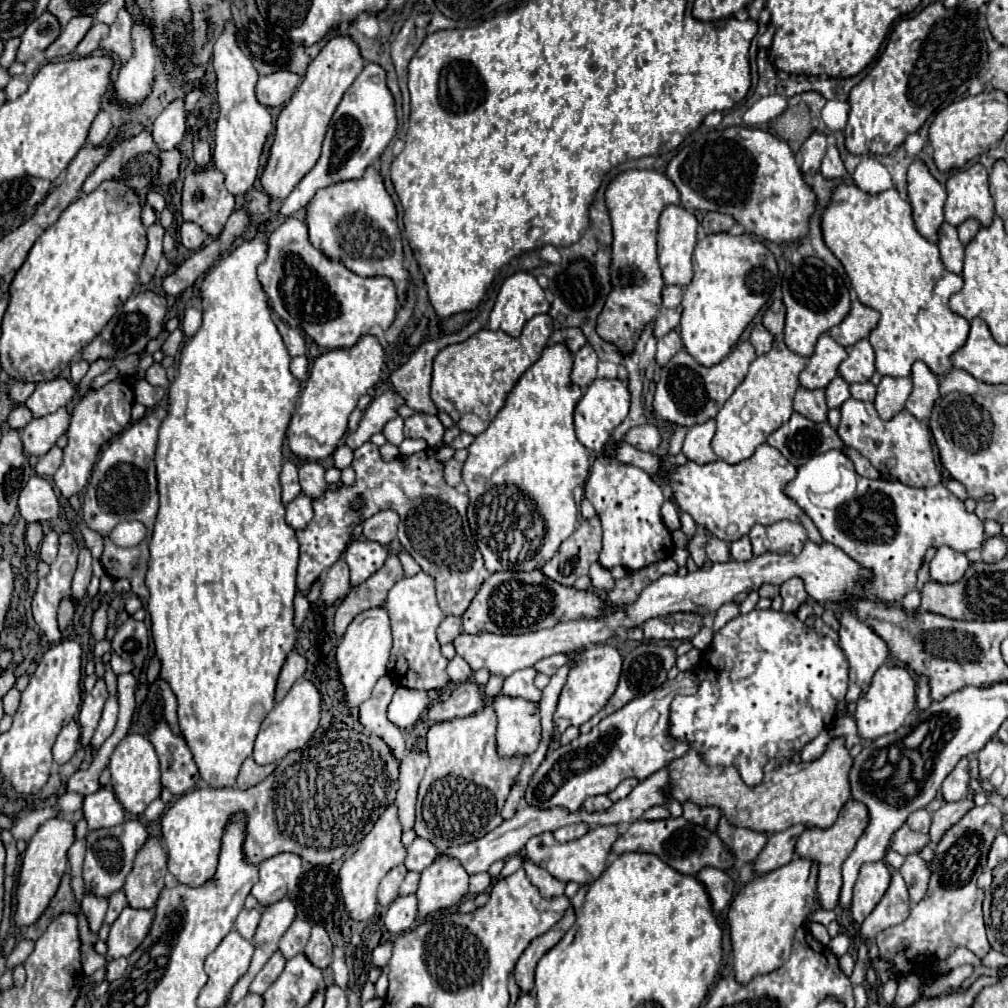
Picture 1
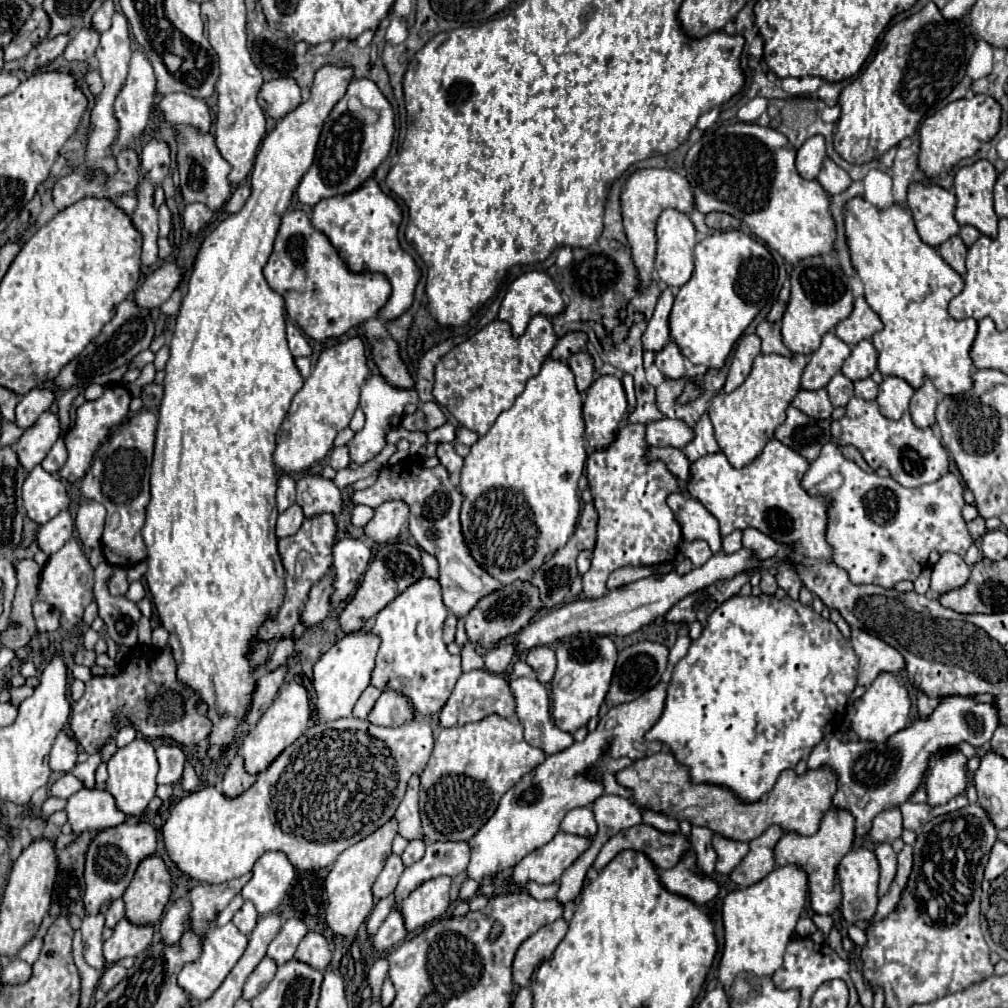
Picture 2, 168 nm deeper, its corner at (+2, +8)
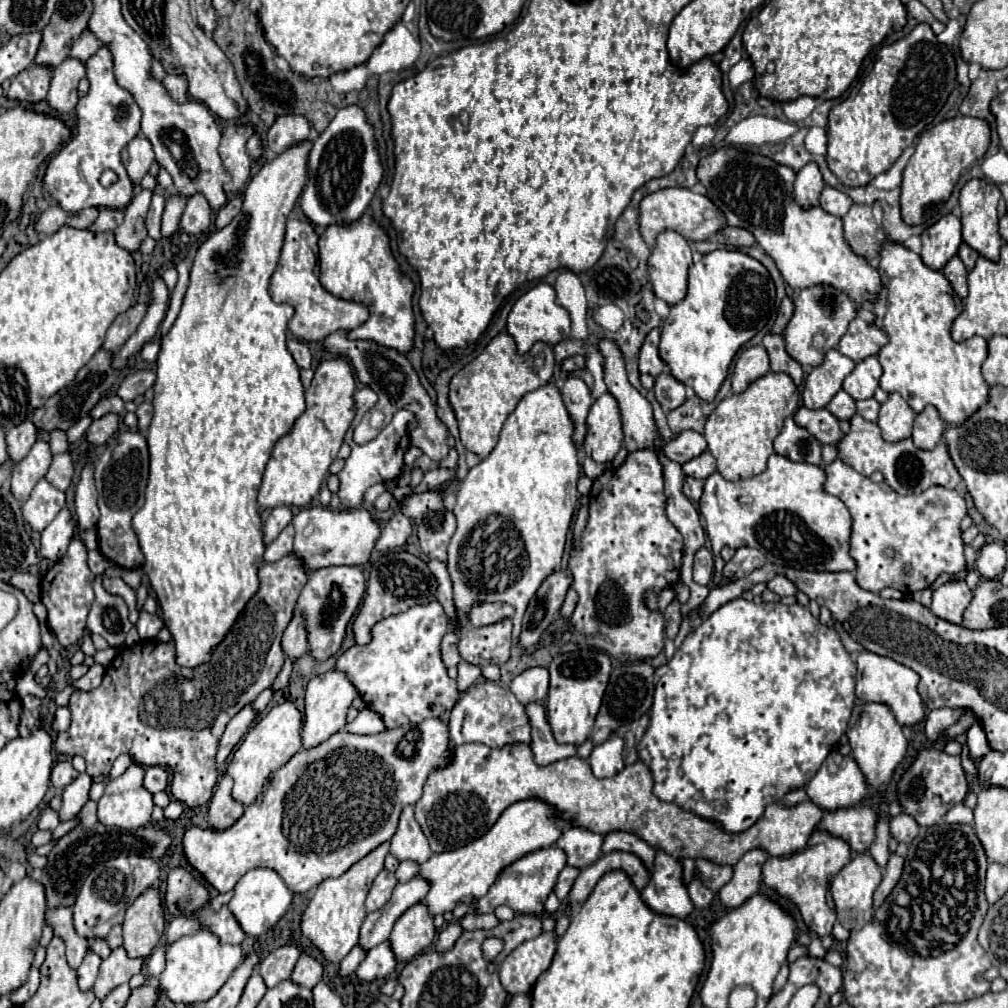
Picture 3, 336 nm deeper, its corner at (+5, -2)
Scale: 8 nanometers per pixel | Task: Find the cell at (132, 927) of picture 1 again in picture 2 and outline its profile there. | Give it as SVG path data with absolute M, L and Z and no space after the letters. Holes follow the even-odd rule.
M122 918L122 922L118 922L114 928L112 938L104 942L106 968L120 958L140 954L152 942L152 934L154 934L154 928L150 924L138 926L128 918Z

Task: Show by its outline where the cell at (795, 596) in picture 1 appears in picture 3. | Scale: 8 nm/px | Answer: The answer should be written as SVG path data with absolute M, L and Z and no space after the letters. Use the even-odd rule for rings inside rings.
M775 576L775 578L771 578L771 580L767 582L767 588L773 590L775 594L779 594L779 596L793 596L793 594L797 592L795 584L793 584L791 580L787 580L785 576Z

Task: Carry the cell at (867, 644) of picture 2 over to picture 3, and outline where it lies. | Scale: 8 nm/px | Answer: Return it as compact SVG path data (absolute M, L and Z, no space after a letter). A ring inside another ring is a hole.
M873 652L859 654L857 670L859 670L859 676L857 676L857 698L859 700L887 704L901 726L915 726L915 724L925 720L923 700L917 692L919 674L915 670L911 670L911 668L891 660L891 658L873 654Z

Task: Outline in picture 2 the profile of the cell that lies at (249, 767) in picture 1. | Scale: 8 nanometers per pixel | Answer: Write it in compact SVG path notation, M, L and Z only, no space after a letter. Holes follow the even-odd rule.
M238 752L234 756L234 760L230 762L226 774L224 774L224 786L222 786L222 792L226 796L238 796L242 794L244 790L248 790L252 784L256 782L256 774L246 774L246 768L244 768L244 762L242 762L242 754Z

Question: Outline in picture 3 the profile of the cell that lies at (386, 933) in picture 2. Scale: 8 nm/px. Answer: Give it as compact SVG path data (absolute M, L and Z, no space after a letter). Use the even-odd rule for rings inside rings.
M389 942L379 944L377 948L369 950L365 960L357 968L357 978L363 982L375 982L375 980L385 980L389 974L395 972L395 956L389 948Z

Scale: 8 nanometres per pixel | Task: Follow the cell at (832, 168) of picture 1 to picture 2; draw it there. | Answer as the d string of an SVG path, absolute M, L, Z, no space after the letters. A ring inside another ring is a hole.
M826 158L824 164L822 164L822 170L818 174L818 182L822 184L822 188L828 194L838 194L838 192L846 190L852 180L846 174L846 170L842 170L832 158Z

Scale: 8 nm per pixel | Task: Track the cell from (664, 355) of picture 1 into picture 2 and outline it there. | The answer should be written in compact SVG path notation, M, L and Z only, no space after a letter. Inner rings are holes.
M672 340L668 342L658 354L656 354L656 366L666 378L682 378L684 376L684 358L682 352L678 350L678 344Z

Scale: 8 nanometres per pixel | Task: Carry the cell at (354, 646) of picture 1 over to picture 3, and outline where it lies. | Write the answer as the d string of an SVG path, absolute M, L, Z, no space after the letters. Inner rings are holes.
M329 670L325 674L315 676L305 690L305 712L303 712L303 728L301 728L301 740L303 748L315 748L335 732L339 732L345 726L347 708L357 698L355 686L347 680L347 676L339 670Z

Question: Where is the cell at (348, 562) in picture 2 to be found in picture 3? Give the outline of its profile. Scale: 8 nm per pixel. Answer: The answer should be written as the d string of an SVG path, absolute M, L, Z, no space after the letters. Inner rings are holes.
M331 566L309 574L309 580L299 594L295 610L305 620L309 652L317 662L325 662L339 652L343 638L347 634L347 624L357 612L363 594L365 594L365 576L363 570L357 566Z

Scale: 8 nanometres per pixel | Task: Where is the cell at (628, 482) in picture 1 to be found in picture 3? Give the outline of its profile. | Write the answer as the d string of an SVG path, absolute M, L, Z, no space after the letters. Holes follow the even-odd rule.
M639 450L625 458L619 468L603 472L593 482L589 494L589 518L587 526L577 538L579 548L571 550L569 572L573 574L571 588L579 594L577 608L573 610L571 642L587 644L605 650L619 662L651 660L663 650L663 614L649 610L645 604L645 592L661 592L667 586L675 586L681 574L683 558L683 536L665 516L665 494L663 494L663 466L659 464L653 450Z

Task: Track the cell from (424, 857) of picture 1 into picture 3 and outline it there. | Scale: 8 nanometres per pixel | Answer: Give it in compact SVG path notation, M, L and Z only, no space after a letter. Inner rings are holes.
M405 860L399 864L399 868L395 870L395 876L399 882L407 882L411 878L415 878L419 872L419 864L417 862L411 862L411 860Z

